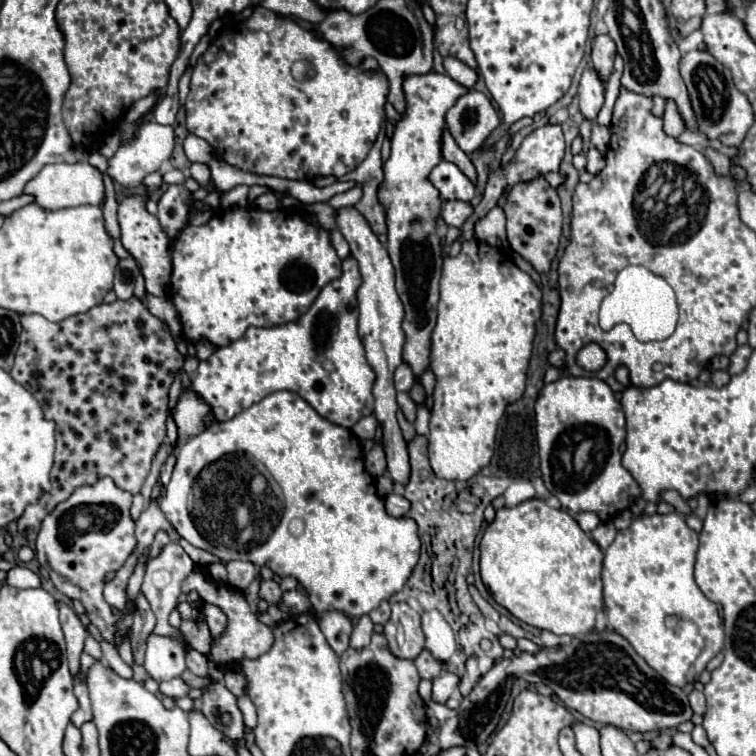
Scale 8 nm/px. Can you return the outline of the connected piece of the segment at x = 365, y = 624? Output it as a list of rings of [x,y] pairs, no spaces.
[[[362,615],[354,625],[354,633],[350,637],[350,647],[354,647],[354,649],[368,647],[368,641],[372,637],[372,627],[374,627],[374,623],[370,621],[370,617]]]

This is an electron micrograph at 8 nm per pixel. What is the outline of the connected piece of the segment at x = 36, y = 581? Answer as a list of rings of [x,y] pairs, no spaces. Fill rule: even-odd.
[[[16,565],[6,573],[4,583],[12,585],[12,587],[18,587],[18,589],[28,589],[28,587],[40,587],[40,577],[36,573],[32,573],[30,569]]]

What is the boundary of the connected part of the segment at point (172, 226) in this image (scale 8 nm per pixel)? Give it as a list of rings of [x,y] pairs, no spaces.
[[[168,185],[168,189],[160,195],[156,219],[160,221],[164,233],[168,233],[170,241],[188,225],[190,205],[192,193],[184,185]]]

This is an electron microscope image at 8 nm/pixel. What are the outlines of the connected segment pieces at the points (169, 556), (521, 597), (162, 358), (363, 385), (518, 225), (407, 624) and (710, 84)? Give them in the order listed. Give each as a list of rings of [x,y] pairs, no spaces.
[[[168,543],[164,545],[164,549],[154,557],[150,559],[148,567],[146,567],[146,575],[144,575],[144,583],[142,583],[142,593],[144,597],[148,599],[148,603],[152,605],[152,611],[158,619],[156,627],[154,627],[154,633],[156,635],[172,635],[172,637],[178,637],[178,631],[174,627],[170,627],[168,623],[168,615],[172,613],[172,609],[176,607],[178,603],[178,597],[180,597],[180,585],[182,581],[196,569],[196,563],[188,557],[188,553],[178,545],[178,543]]]
[[[540,499],[498,509],[496,519],[486,527],[480,541],[480,575],[494,601],[506,607],[516,619],[556,635],[580,635],[594,629],[596,613],[604,605],[600,569],[602,551],[578,527],[576,519],[566,509],[552,509]]]
[[[130,297],[128,301],[114,301],[114,303],[100,303],[96,307],[92,307],[88,313],[80,313],[76,317],[68,317],[60,323],[52,323],[40,315],[22,315],[22,335],[20,335],[20,347],[18,347],[18,353],[16,353],[16,361],[14,361],[14,367],[10,371],[12,379],[20,385],[24,385],[24,389],[28,389],[36,401],[42,405],[42,411],[44,411],[44,417],[52,419],[56,423],[56,453],[54,453],[54,467],[52,467],[52,477],[50,477],[50,491],[44,493],[44,497],[40,497],[40,501],[36,501],[36,505],[28,505],[28,509],[22,513],[22,517],[18,519],[18,531],[32,543],[40,531],[40,523],[42,519],[62,501],[66,501],[70,497],[70,493],[76,489],[76,487],[82,487],[82,485],[92,485],[96,483],[100,477],[112,477],[114,483],[126,491],[130,491],[132,495],[136,495],[150,471],[150,461],[152,457],[156,455],[158,447],[162,445],[164,437],[166,437],[166,419],[168,419],[168,389],[174,381],[174,375],[182,369],[182,363],[184,363],[184,357],[178,353],[176,349],[176,343],[168,331],[168,327],[158,319],[154,317],[148,307],[144,305],[142,299],[138,297]]]
[[[350,255],[342,261],[342,275],[330,281],[312,307],[296,321],[276,327],[250,327],[246,335],[220,347],[210,359],[200,361],[192,389],[212,407],[214,419],[228,421],[274,391],[294,391],[328,421],[354,427],[358,419],[372,415],[374,369],[368,365],[358,337],[356,291],[362,283],[358,261]]]
[[[542,177],[530,183],[520,183],[508,193],[504,213],[510,247],[518,251],[538,273],[546,273],[558,253],[562,235],[562,209],[558,193]]]
[[[394,603],[392,617],[384,625],[384,637],[396,657],[416,659],[424,649],[424,633],[420,629],[420,613],[408,603]]]
[[[690,51],[680,61],[680,73],[688,87],[692,109],[698,121],[698,131],[706,139],[718,139],[722,145],[738,147],[752,127],[754,113],[744,93],[734,87],[728,67],[720,65],[708,51]]]

